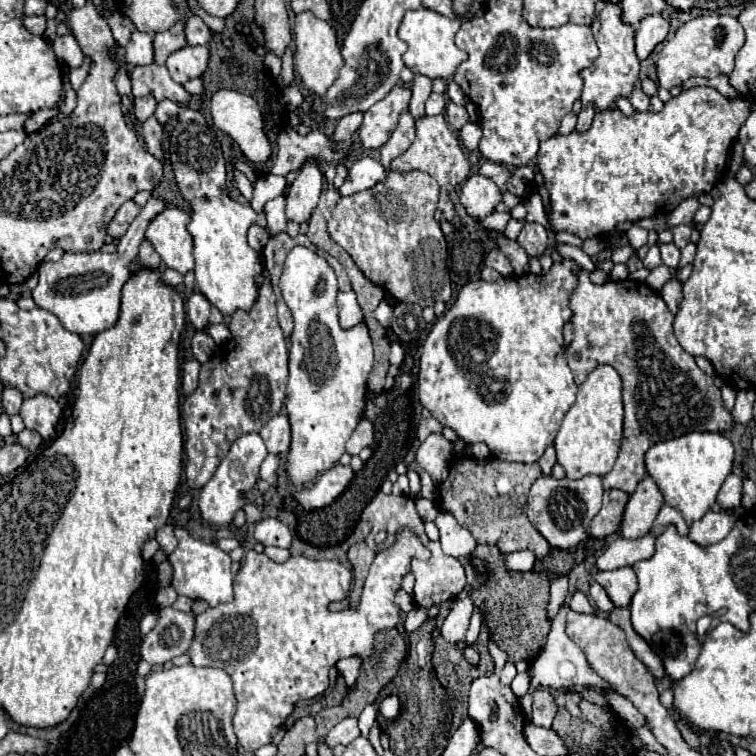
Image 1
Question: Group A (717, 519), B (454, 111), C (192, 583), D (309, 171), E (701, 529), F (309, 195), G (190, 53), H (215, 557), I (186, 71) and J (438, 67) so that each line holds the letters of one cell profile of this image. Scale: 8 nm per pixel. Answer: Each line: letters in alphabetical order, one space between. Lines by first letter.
A E
B
C H
D F
G I
J

